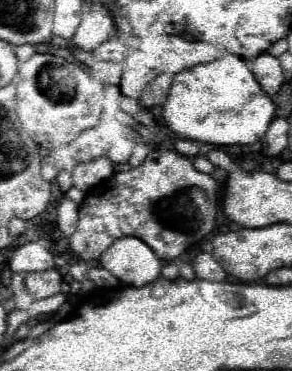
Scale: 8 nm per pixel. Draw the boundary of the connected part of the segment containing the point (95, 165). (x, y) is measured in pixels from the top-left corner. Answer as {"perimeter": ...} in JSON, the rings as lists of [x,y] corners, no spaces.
{"perimeter":[[[106,158],[100,160],[92,160],[92,162],[84,162],[78,164],[72,172],[74,178],[74,186],[80,190],[88,190],[92,186],[96,186],[98,182],[102,182],[106,176],[112,176],[112,162]]]}

